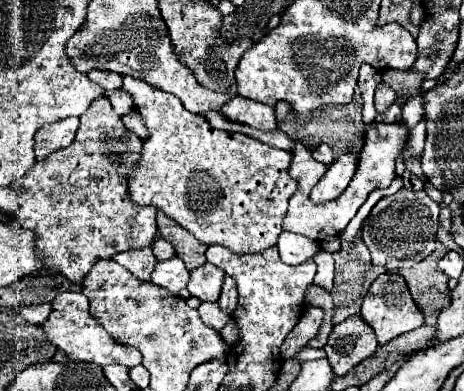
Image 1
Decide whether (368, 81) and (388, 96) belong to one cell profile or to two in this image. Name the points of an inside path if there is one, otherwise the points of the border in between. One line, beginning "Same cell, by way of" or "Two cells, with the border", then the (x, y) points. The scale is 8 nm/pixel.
Two cells, with the border (377, 113), (374, 102), (374, 96), (378, 84), (380, 84), (380, 82), (383, 81)

